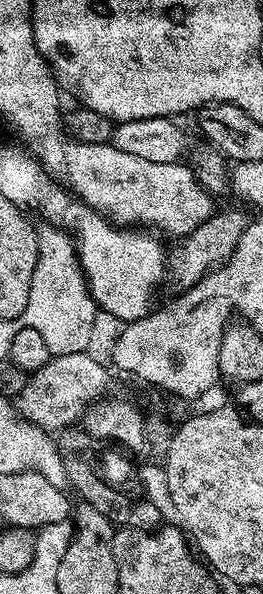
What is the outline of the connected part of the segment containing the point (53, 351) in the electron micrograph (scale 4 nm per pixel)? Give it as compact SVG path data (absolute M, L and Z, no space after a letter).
M39 251L36 268L32 270L32 286L28 290L28 306L25 323L40 333L40 338L48 345L51 356L85 352L91 346L90 335L94 332L94 312L96 305L90 297L90 287L85 276L74 280L74 276L62 276L62 272L46 272L54 268L48 262L48 251Z

